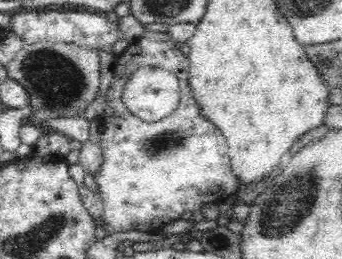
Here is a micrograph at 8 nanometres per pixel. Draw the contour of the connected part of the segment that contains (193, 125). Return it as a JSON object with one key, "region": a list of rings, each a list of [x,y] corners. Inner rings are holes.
{"region":[[[141,38],[140,41],[129,44],[121,55],[116,55],[112,65],[113,79],[107,92],[109,108],[105,111],[100,121],[104,125],[104,131],[99,141],[103,161],[95,176],[97,196],[101,198],[104,205],[102,221],[108,225],[111,231],[141,231],[141,233],[152,232],[158,234],[170,221],[189,216],[191,213],[201,210],[201,206],[207,202],[219,203],[231,194],[235,194],[238,177],[234,175],[228,156],[226,141],[219,129],[211,124],[209,120],[202,117],[200,105],[194,99],[188,85],[190,60],[178,51],[178,43],[174,41],[152,41]],[[151,66],[165,69],[179,80],[180,83],[180,105],[169,117],[158,122],[143,122],[134,117],[127,110],[123,102],[123,93],[131,75],[141,67]]]}

